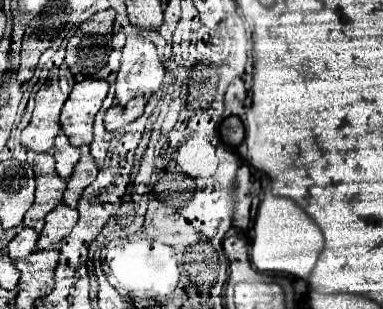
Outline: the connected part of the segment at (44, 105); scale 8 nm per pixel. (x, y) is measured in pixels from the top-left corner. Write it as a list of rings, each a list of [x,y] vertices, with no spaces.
[[[61,66],[61,68],[55,68],[49,72],[49,78],[47,82],[41,86],[41,90],[37,92],[35,96],[35,110],[33,110],[33,118],[29,122],[29,126],[21,132],[21,144],[31,150],[31,152],[51,152],[53,150],[53,140],[55,136],[59,134],[59,112],[73,88],[75,80],[73,80],[73,74]]]

